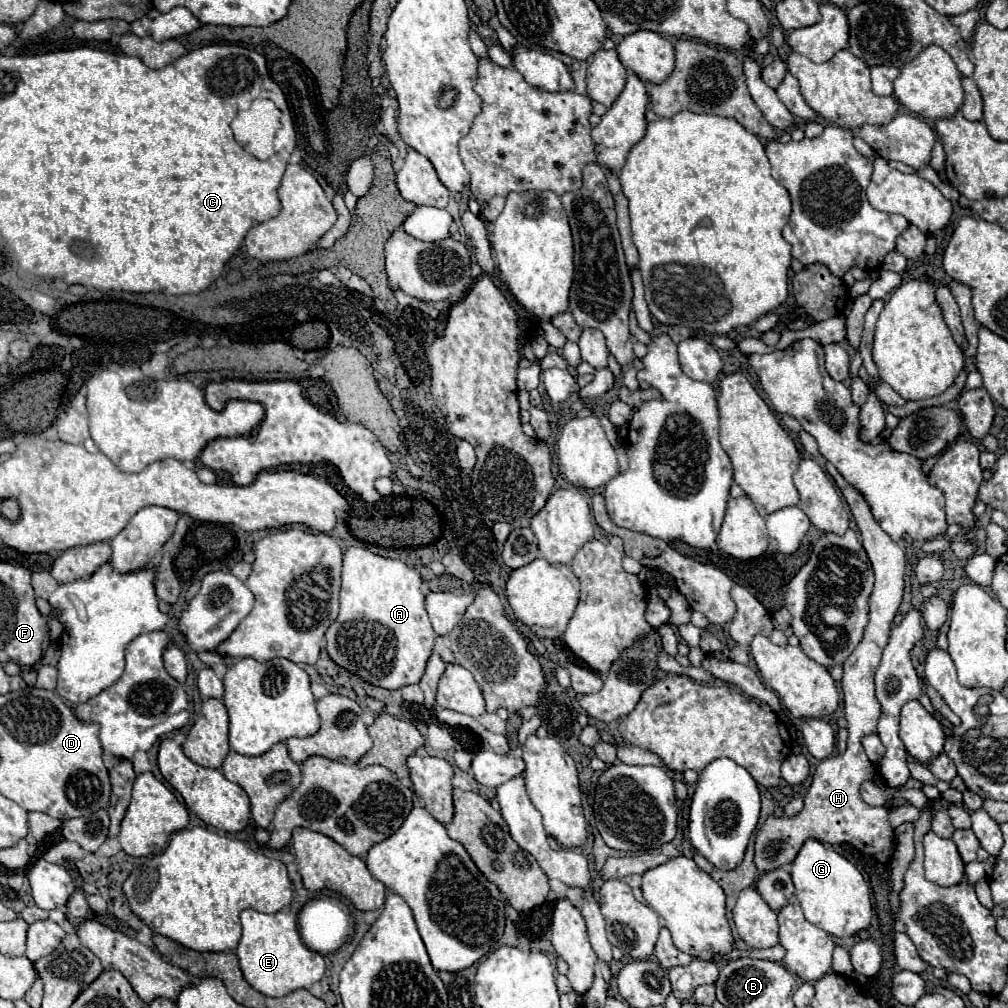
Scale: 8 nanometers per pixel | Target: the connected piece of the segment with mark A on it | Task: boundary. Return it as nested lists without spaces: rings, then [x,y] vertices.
[[[368,546],[349,547],[344,552],[340,614],[326,630],[330,658],[374,686],[396,690],[420,682],[434,640],[418,570],[400,560],[378,556]]]

